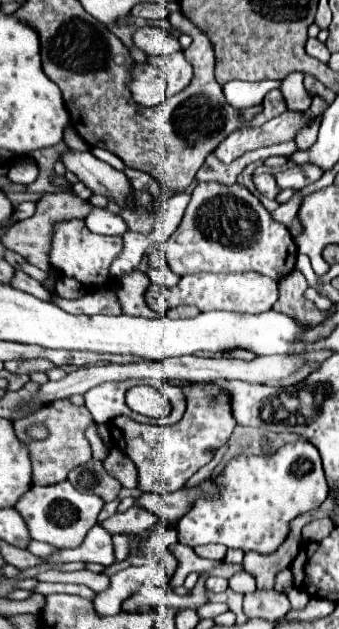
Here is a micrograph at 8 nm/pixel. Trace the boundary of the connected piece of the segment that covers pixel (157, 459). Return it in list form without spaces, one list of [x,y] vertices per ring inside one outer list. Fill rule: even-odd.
[[[198,385],[184,389],[184,393],[188,407],[184,417],[174,425],[146,425],[128,417],[116,417],[116,421],[108,423],[114,445],[134,461],[138,469],[138,487],[142,491],[170,495],[182,489],[200,467],[212,461],[236,427],[232,413],[228,413],[228,397],[216,397],[216,393],[208,393],[208,389],[200,389]]]

